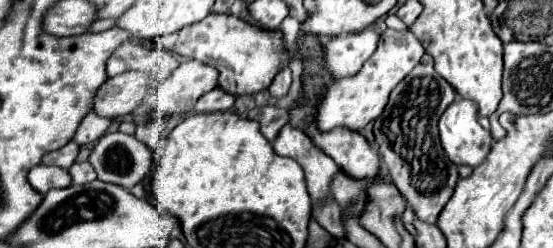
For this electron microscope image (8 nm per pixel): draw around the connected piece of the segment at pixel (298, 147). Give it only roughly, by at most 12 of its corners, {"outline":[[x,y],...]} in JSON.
{"outline":[[288,122],[272,146],[304,168],[312,202],[340,168]]}

